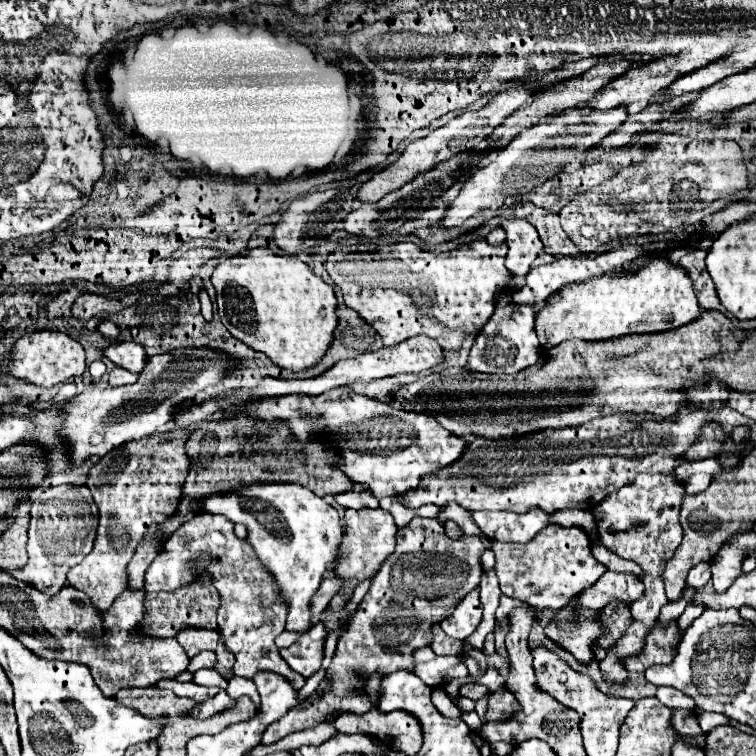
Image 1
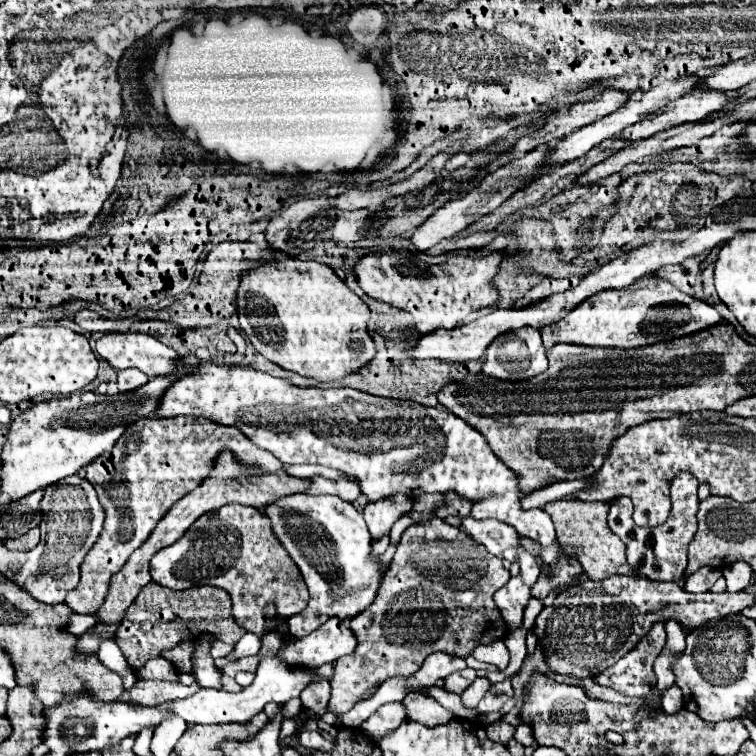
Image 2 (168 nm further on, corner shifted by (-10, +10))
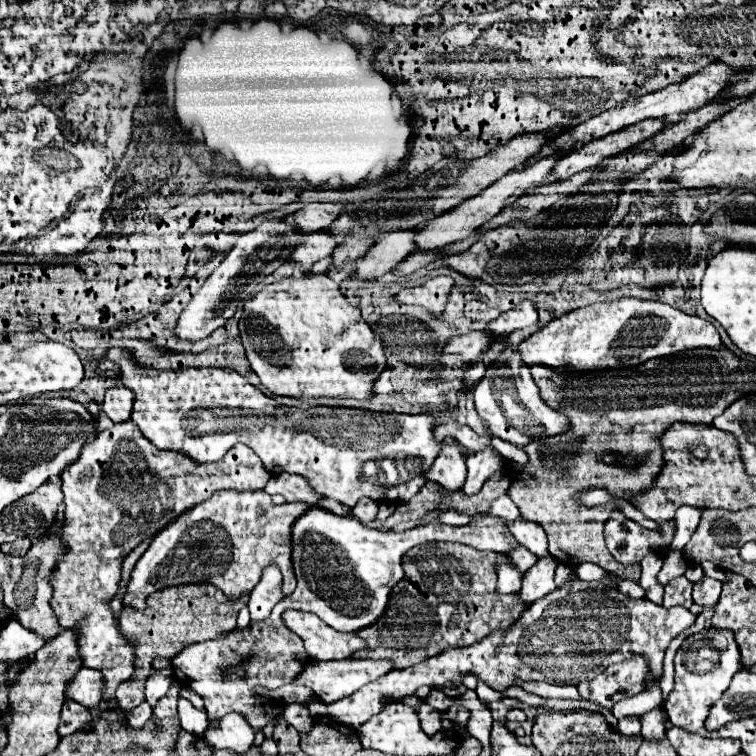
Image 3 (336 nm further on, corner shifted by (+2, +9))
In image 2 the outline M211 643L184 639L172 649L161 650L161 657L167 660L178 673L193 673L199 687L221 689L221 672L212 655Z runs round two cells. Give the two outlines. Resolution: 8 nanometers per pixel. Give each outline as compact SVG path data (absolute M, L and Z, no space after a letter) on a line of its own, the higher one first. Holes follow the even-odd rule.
M184 639L175 644L172 649L161 650L161 657L167 660L178 673L193 673L193 654L196 643L192 639Z
M197 641L193 654L193 674L199 687L221 689L221 672L217 669L212 655L211 643Z

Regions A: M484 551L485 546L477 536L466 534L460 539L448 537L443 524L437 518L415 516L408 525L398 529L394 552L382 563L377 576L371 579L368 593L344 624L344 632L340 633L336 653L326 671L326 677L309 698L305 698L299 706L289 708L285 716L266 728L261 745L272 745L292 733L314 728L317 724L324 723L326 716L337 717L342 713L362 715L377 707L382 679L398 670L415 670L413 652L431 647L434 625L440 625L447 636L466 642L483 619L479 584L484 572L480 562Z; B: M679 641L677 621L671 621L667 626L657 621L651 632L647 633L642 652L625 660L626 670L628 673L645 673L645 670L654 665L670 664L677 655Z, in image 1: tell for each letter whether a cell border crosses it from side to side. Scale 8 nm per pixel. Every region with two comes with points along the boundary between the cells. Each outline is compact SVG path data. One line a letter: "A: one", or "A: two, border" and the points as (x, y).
A: two, border (478, 587), (476, 586), (472, 589), (453, 608), (452, 613), (438, 624)
B: one

